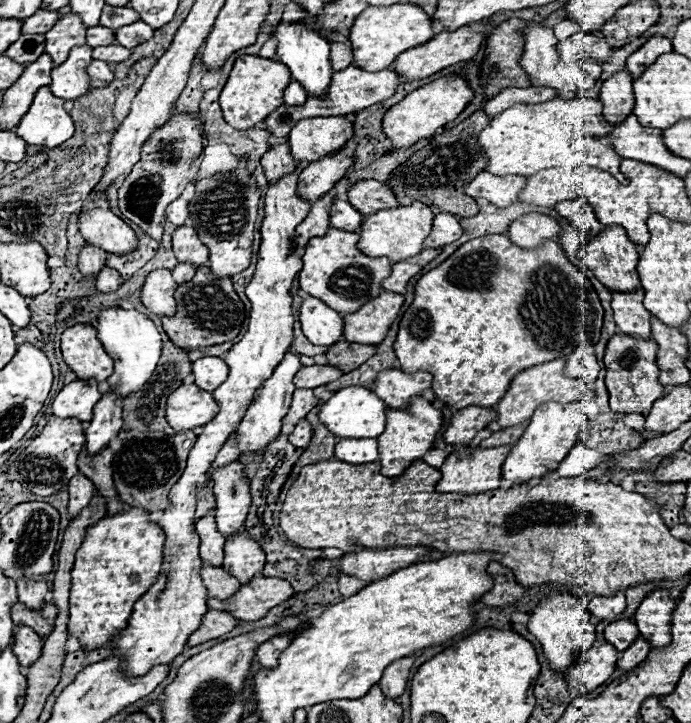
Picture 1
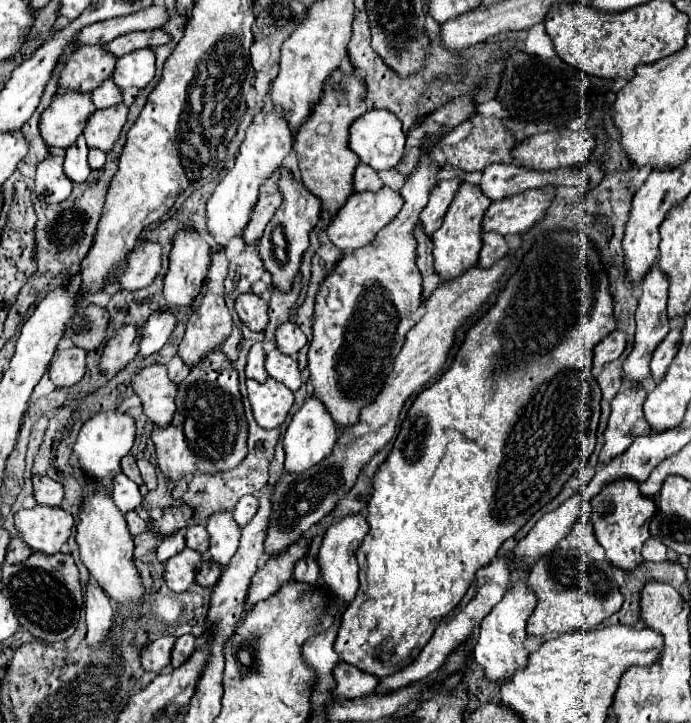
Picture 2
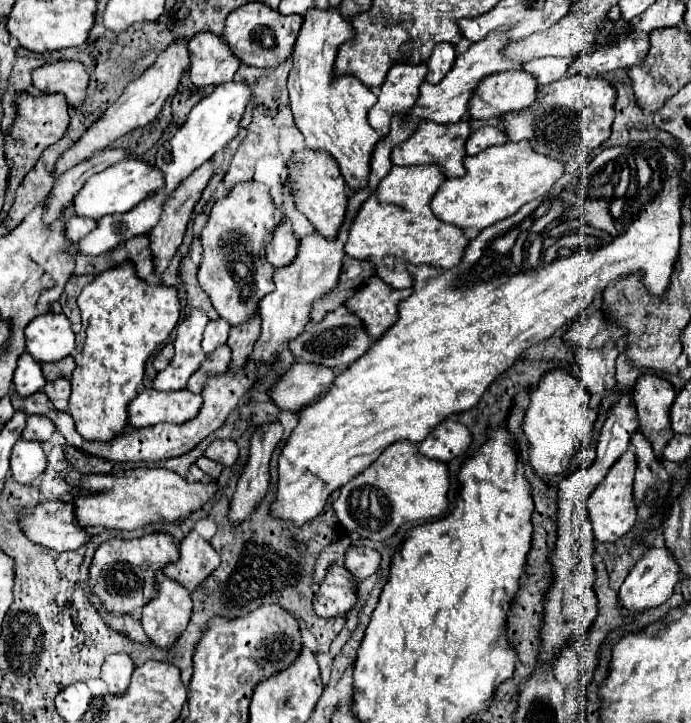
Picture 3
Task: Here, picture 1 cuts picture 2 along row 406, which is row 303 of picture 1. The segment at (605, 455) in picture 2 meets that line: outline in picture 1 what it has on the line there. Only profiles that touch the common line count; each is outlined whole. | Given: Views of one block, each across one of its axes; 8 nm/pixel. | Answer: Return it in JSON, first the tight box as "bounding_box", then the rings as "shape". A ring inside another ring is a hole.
{"bounding_box":[612,286,650,338],"shape":[[[638,286],[634,292],[614,292],[612,310],[614,322],[628,336],[650,338],[650,312],[642,306],[644,290]]]}

